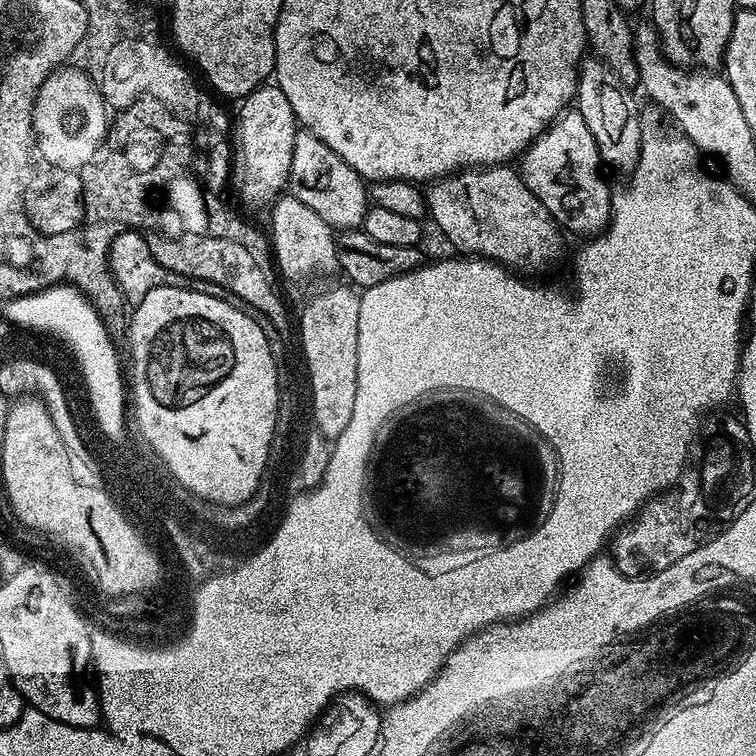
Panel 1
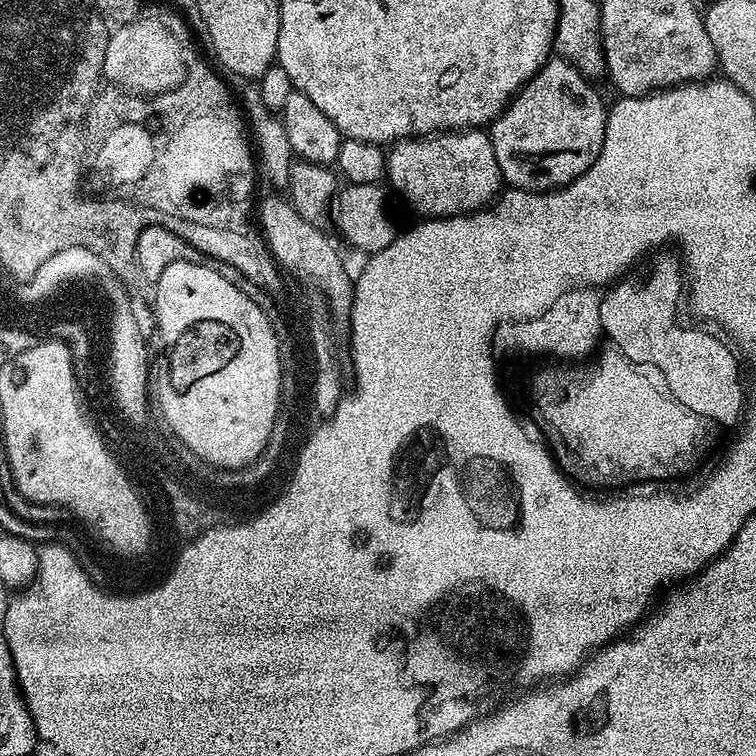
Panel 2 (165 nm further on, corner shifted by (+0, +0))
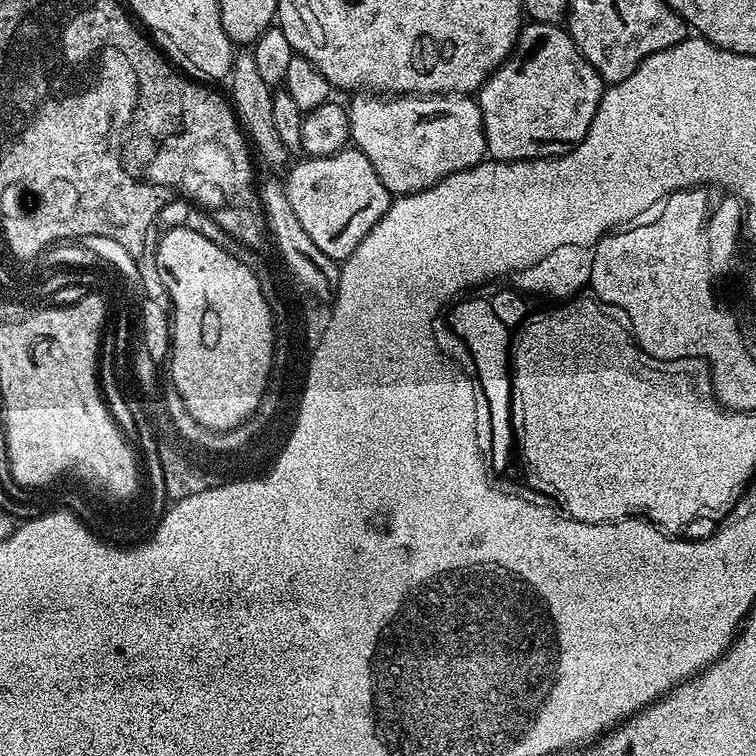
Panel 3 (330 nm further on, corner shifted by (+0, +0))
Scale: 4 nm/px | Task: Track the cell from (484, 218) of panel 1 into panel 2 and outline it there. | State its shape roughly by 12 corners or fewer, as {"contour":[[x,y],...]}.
{"contour":[[487,131],[397,140],[386,152],[420,218],[463,216],[502,191]]}

